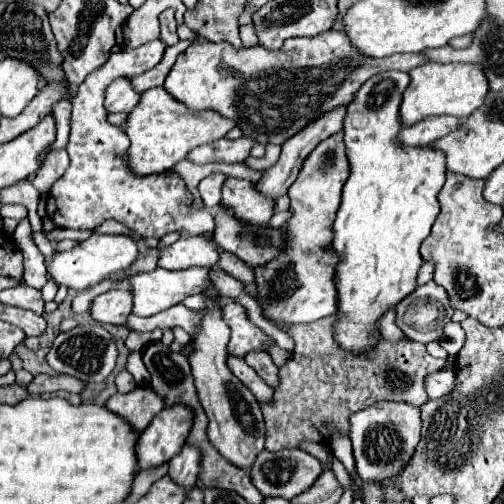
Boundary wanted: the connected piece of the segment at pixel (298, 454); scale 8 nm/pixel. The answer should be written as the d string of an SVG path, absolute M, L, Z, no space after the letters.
M282 449L282 451L262 451L260 457L256 457L250 477L252 483L258 487L260 493L264 493L264 497L284 497L284 499L294 499L300 493L308 491L308 487L312 487L312 483L320 477L322 473L322 463L302 451L302 449Z

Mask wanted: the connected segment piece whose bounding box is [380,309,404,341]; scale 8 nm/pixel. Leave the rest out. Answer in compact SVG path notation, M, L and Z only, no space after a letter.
M392 309L392 313L386 313L382 319L380 319L380 333L382 335L386 335L386 339L394 339L394 341L398 341L398 339L402 339L404 337L404 333L398 329L398 325L396 325L396 311Z

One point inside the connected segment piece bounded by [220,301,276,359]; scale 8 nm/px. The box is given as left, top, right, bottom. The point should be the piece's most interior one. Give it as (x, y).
(246, 337)

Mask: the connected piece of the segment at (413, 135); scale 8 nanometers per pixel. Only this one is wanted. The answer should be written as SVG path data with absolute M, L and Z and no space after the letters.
M428 117L412 127L402 129L400 133L400 141L412 147L420 147L420 145L430 145L436 139L456 131L464 121L458 117Z

